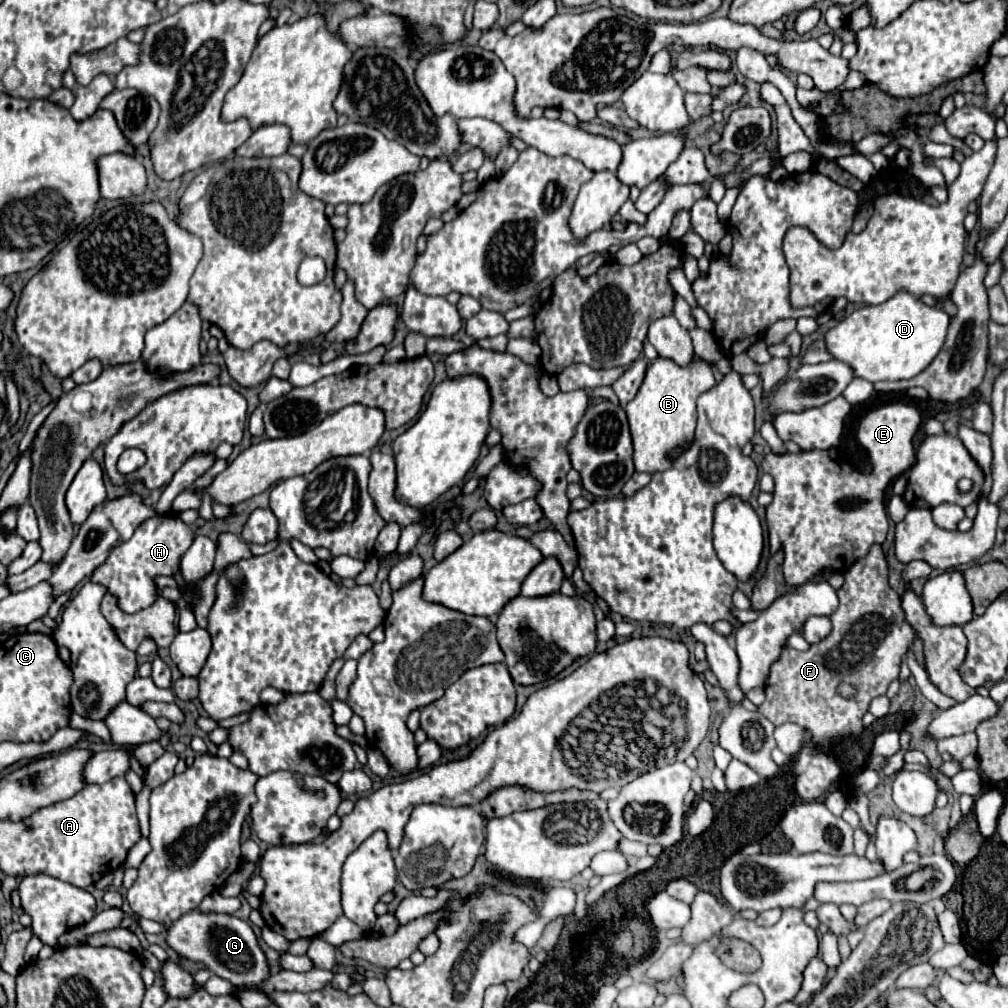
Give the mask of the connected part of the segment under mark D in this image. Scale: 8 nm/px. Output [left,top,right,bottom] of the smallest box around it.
[824,291,950,383]

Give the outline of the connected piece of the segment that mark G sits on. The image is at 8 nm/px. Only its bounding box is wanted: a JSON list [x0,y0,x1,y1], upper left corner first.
[166,909,268,987]

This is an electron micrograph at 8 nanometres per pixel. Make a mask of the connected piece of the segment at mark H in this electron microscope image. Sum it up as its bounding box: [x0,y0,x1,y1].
[90,513,194,613]

